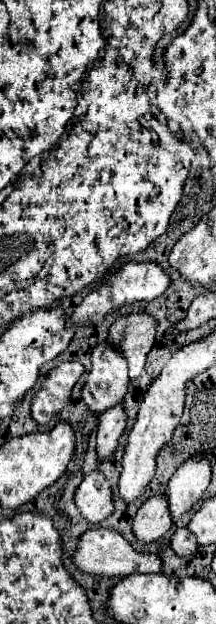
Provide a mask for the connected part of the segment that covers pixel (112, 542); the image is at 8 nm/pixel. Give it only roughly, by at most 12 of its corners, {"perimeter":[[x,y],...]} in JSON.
{"perimeter":[[104,527],[80,537],[74,563],[86,573],[162,573],[156,553],[140,553]]}

